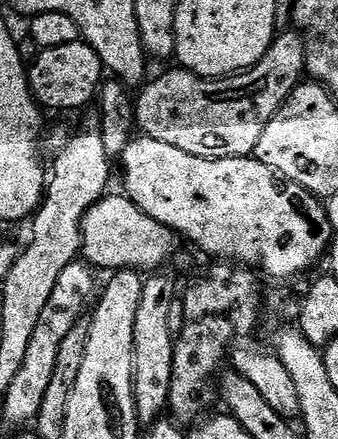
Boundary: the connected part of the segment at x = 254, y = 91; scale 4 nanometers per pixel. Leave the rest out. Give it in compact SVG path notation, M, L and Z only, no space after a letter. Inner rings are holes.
M281 32L273 37L272 46L269 47L266 55L262 55L258 64L231 77L219 79L199 77L198 74L189 73L183 67L175 67L176 69L162 74L161 77L153 76L152 85L145 84L134 101L137 130L145 137L162 143L170 143L170 147L178 147L178 151L186 151L190 155L199 157L209 157L211 161L227 157L253 156L258 147L258 139L262 139L262 133L266 131L270 119L278 115L286 99L306 77L304 64L308 47L305 38L299 32L291 32Z

